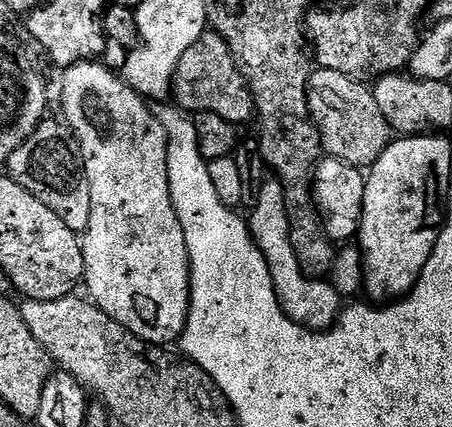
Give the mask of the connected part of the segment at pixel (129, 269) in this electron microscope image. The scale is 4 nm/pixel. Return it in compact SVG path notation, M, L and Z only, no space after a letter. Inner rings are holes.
M93 60L67 67L63 71L64 83L60 86L60 102L64 105L62 118L78 140L86 168L86 176L90 180L90 224L82 234L82 245L84 247L84 277L82 282L85 287L88 285L87 297L96 303L98 309L106 312L106 316L121 322L130 332L137 334L143 342L163 347L168 344L164 342L175 343L183 334L184 325L188 323L188 304L192 297L192 255L188 253L190 234L178 220L178 212L174 208L174 200L170 196L170 176L166 164L168 133L164 125L156 119L155 109L149 105L144 95L139 94L134 87L125 84L123 77L117 71L115 74L110 67L99 66L100 64L99 61Z

